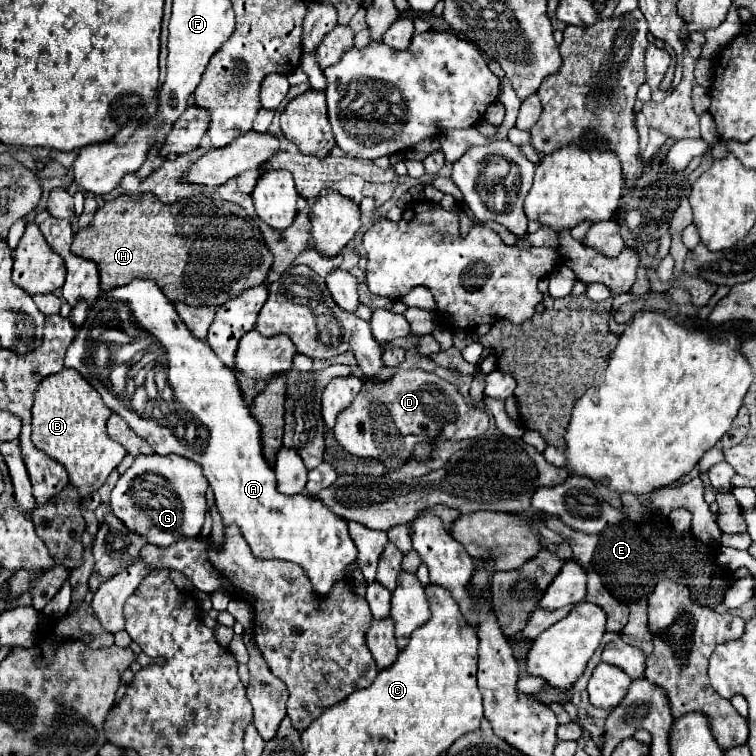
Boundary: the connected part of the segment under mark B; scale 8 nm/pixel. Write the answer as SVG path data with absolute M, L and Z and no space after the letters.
M75 369L45 377L33 397L33 443L65 465L69 481L79 489L81 499L89 497L125 457L125 449L105 433L105 423L111 417L109 407Z

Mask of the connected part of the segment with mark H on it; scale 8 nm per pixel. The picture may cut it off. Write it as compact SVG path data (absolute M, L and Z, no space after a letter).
M153 193L119 195L107 201L91 225L75 233L71 251L97 263L101 289L143 277L153 279L171 303L183 301L193 307L219 307L233 293L265 283L273 265L259 227L239 205L215 199L167 205Z

